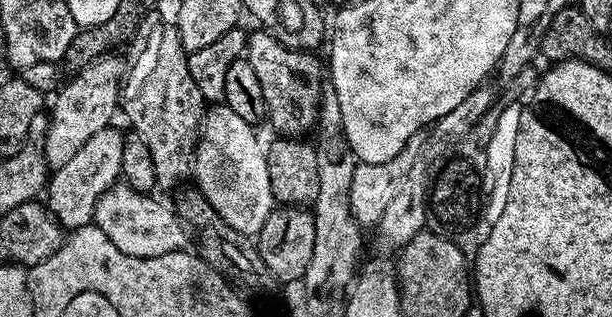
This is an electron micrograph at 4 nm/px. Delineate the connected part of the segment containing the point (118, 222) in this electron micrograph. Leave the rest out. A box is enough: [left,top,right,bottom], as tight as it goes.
[93,182,187,258]

